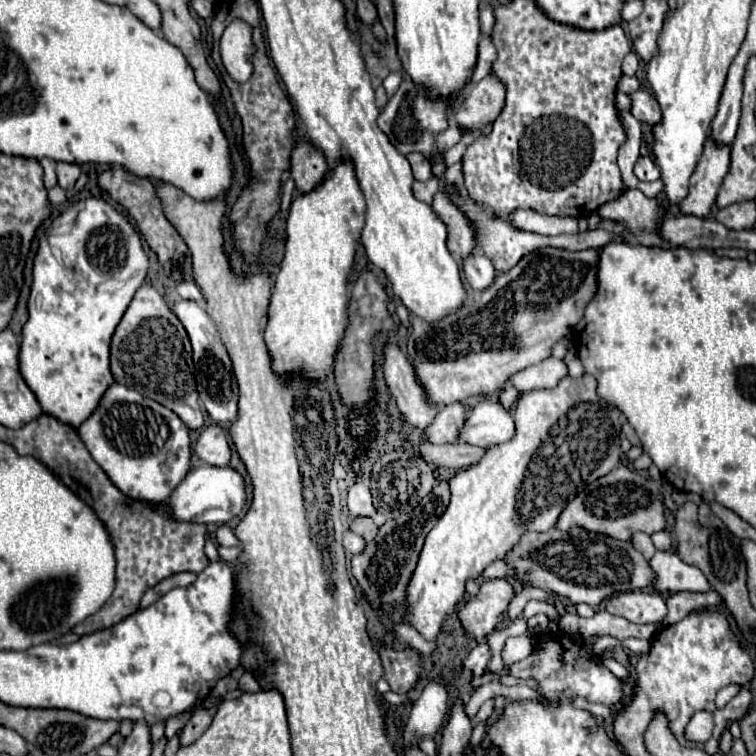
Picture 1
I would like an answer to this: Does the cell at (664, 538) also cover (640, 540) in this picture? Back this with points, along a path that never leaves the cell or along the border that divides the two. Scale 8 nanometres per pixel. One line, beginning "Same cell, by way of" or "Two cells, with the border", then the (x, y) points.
Two cells, with the border (651, 536), (656, 551)

